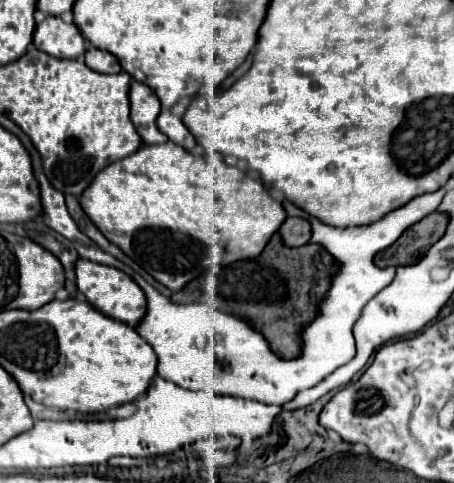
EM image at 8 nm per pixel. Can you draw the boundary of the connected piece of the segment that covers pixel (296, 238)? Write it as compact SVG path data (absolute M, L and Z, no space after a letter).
M287 217L279 231L283 235L285 245L289 247L301 247L311 239L311 225L301 217Z

